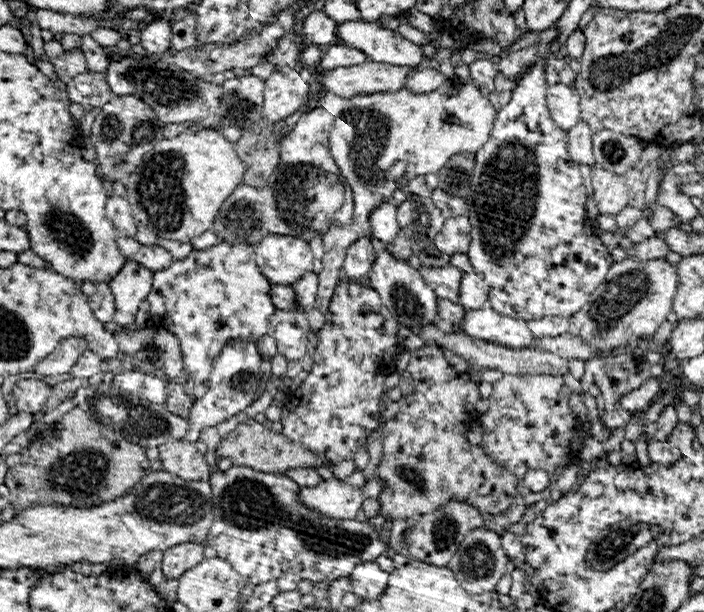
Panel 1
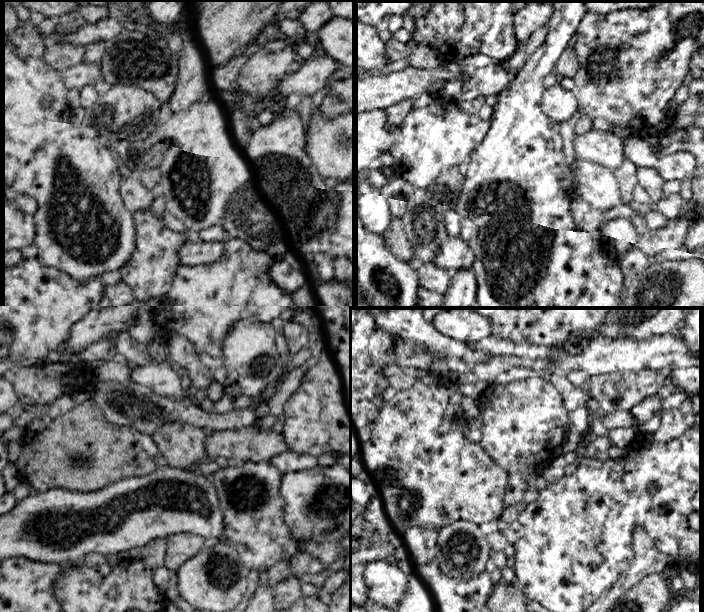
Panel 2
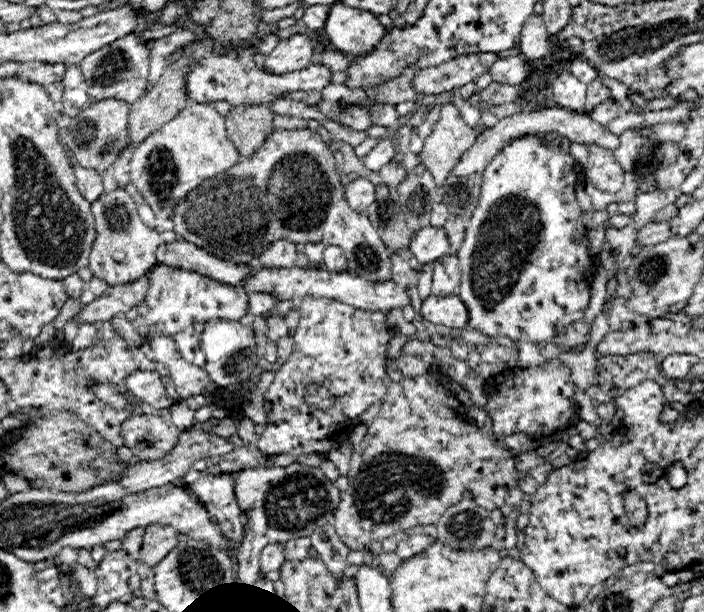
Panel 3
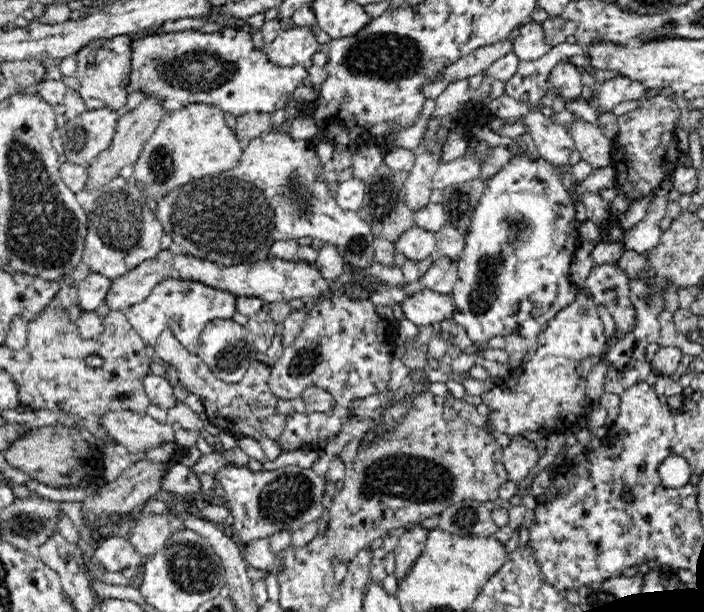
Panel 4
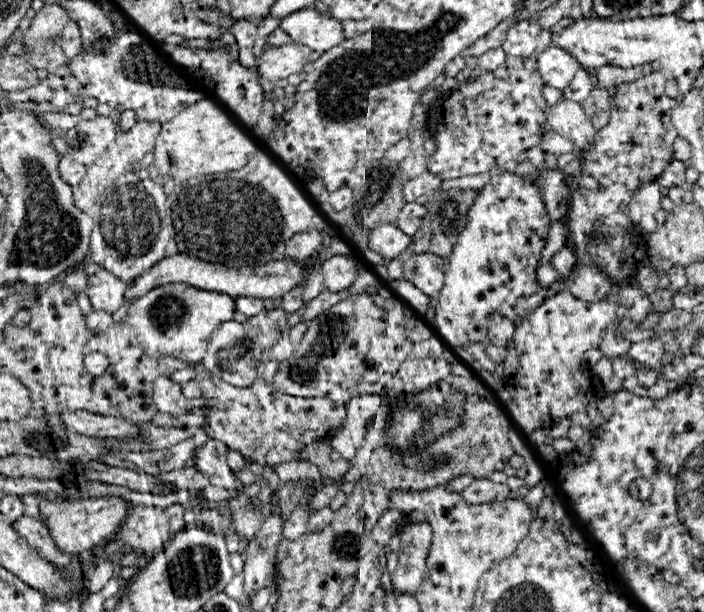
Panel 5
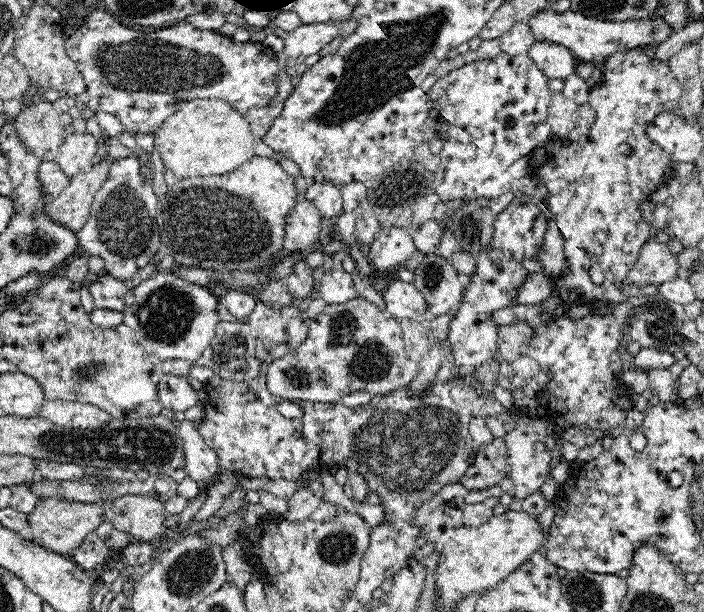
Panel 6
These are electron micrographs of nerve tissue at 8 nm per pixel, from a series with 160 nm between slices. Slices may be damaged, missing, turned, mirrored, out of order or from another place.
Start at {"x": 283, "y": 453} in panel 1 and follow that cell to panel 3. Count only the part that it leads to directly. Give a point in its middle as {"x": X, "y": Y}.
{"x": 192, "y": 445}

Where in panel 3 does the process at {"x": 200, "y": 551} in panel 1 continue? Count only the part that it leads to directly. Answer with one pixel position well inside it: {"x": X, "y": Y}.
{"x": 158, "y": 540}

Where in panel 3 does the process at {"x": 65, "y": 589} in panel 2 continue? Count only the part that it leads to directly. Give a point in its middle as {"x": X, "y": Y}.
{"x": 117, "y": 567}

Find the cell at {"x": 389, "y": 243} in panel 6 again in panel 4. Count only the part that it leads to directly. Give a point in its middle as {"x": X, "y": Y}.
{"x": 416, "y": 244}

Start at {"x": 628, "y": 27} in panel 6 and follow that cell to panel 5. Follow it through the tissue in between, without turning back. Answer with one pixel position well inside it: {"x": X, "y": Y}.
{"x": 679, "y": 47}

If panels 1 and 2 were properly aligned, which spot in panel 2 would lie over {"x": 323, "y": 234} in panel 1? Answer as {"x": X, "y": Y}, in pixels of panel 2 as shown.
{"x": 318, "y": 237}

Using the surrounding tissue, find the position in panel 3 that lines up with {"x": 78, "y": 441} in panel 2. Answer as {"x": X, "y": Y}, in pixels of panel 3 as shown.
{"x": 61, "y": 441}

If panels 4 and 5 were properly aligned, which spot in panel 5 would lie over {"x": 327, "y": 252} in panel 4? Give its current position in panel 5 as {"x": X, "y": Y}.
{"x": 338, "y": 254}

